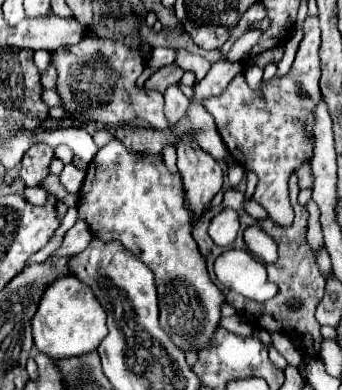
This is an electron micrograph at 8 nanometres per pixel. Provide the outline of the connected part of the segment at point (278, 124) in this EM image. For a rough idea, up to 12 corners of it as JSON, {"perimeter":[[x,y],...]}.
{"perimeter":[[306,17],[288,75],[244,75],[204,101],[256,201],[294,221],[288,177],[312,159],[320,27]]}

